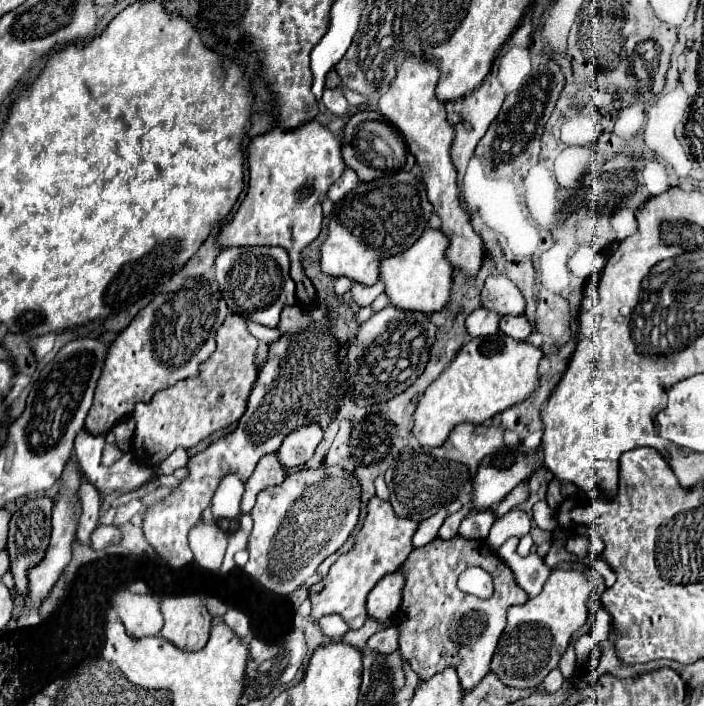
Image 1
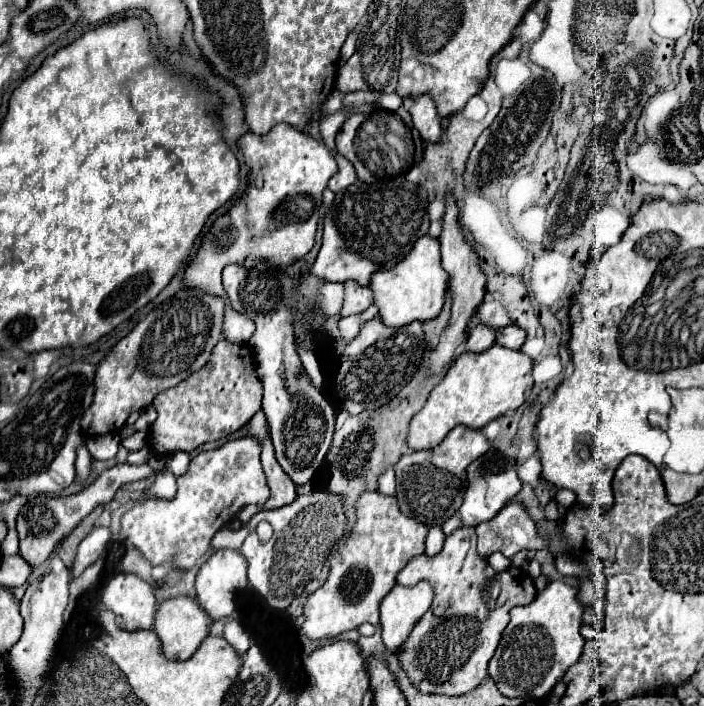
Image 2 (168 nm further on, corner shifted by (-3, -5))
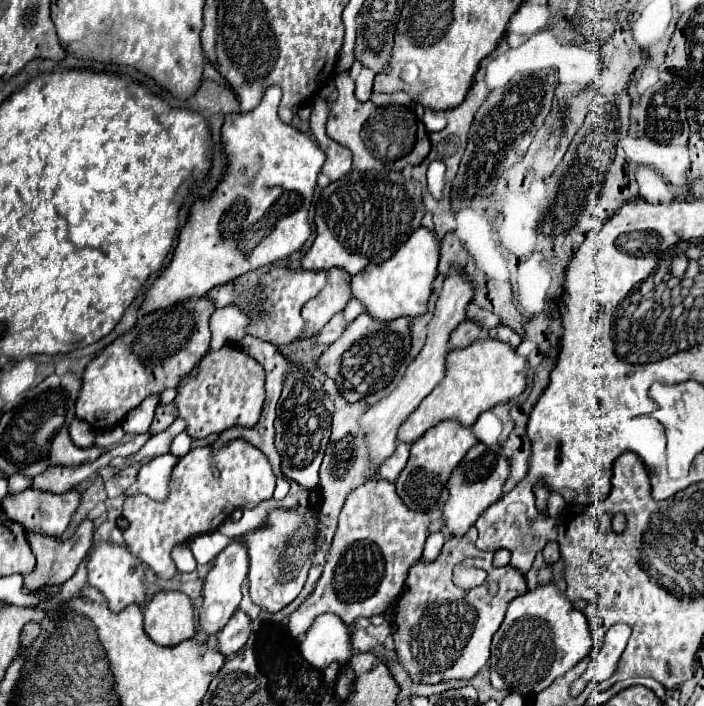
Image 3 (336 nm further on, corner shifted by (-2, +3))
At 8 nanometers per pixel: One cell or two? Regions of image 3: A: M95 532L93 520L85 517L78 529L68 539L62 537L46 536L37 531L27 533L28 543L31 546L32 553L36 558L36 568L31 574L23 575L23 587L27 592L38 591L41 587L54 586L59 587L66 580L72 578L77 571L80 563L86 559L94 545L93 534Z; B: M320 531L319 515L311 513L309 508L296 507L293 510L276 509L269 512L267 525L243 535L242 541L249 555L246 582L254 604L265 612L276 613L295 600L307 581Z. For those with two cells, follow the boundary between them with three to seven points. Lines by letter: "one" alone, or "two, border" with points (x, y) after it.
A: one
B: one

